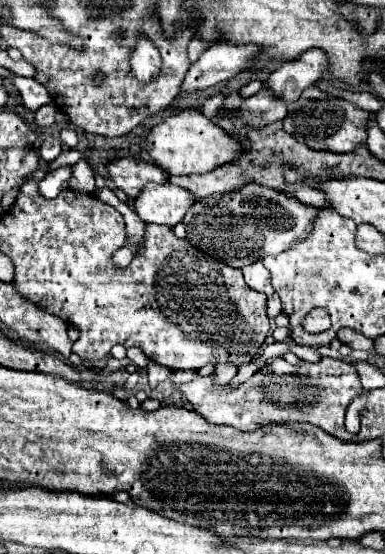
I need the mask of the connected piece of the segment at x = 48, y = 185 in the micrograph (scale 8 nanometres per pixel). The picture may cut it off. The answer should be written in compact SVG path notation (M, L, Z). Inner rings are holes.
M70 166L58 168L58 170L50 170L50 172L38 182L38 192L40 192L40 196L44 196L44 198L48 198L48 200L56 198L56 196L66 188L70 176L72 176Z

